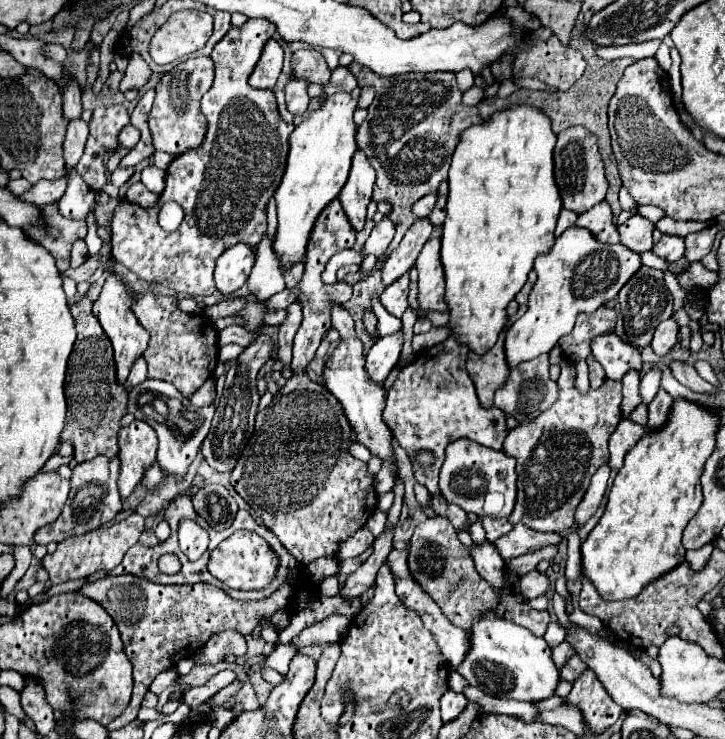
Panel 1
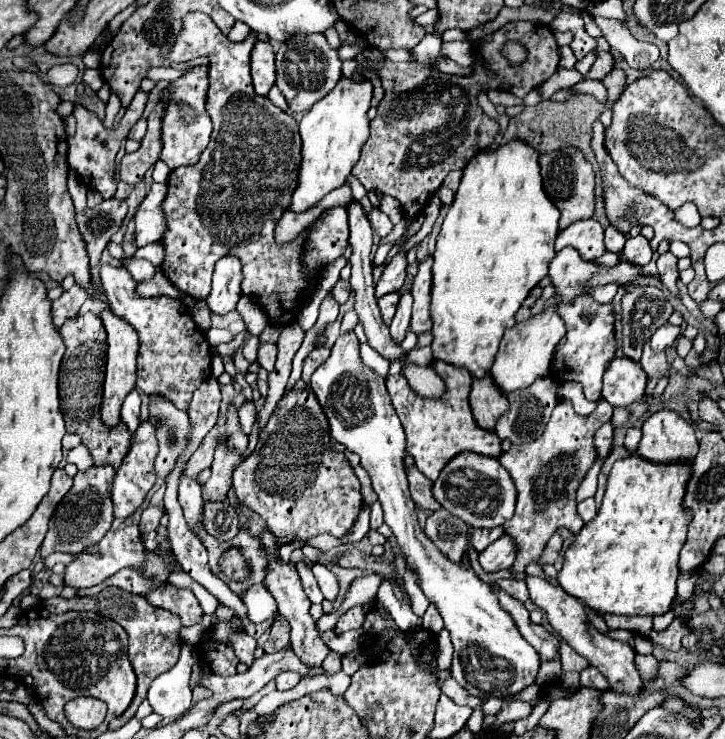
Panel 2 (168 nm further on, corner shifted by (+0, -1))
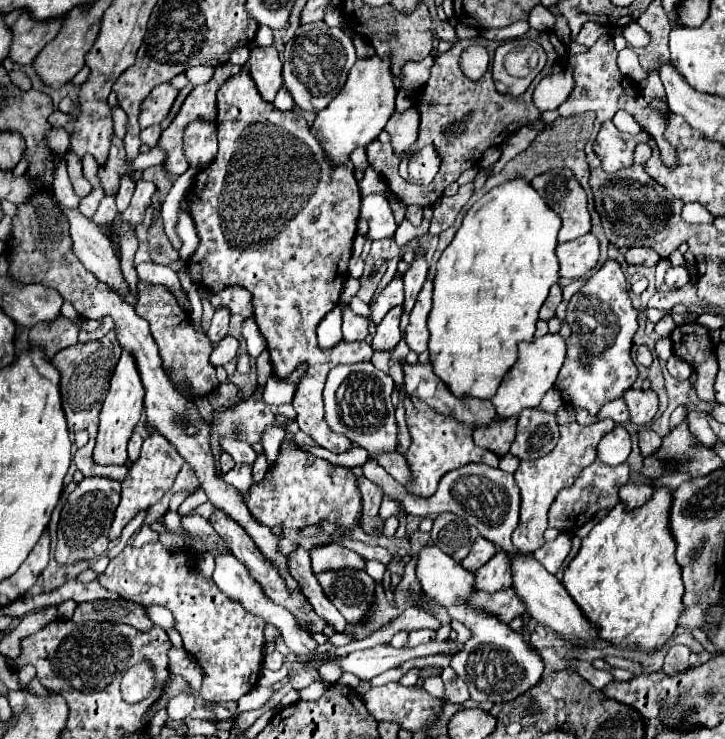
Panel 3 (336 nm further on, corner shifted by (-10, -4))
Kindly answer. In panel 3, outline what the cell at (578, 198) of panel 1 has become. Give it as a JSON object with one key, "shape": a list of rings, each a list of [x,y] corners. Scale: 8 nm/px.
{"shape":[[[553,169],[531,181],[533,189],[543,201],[561,217],[559,243],[573,241],[591,229],[591,217],[587,211],[587,195],[569,169]]]}

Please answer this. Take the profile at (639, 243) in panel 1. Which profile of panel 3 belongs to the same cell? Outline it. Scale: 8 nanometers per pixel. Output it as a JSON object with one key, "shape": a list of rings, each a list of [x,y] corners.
{"shape":[[[635,247],[635,249],[627,249],[625,263],[653,267],[653,265],[659,263],[659,255],[653,249],[647,249],[647,247]]]}

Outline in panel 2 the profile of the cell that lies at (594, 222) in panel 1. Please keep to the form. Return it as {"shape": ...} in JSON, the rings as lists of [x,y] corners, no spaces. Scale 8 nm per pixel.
{"shape":[[[595,218],[573,222],[573,226],[567,226],[559,232],[555,250],[561,250],[565,246],[577,248],[585,260],[595,260],[603,256],[607,252],[603,244],[603,226]]]}

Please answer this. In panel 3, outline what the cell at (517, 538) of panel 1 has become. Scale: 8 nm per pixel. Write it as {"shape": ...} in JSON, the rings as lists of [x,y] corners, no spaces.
{"shape":[[[497,553],[487,565],[475,571],[475,589],[485,591],[485,593],[495,593],[501,589],[511,587],[511,569],[509,569],[509,559],[505,553]]]}

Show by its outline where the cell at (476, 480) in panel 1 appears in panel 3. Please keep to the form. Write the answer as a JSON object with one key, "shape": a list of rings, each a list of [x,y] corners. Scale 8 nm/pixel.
{"shape":[[[367,459],[363,465],[363,475],[371,479],[373,483],[379,483],[384,494],[389,495],[391,499],[401,499],[405,501],[405,511],[409,515],[417,517],[427,517],[427,515],[439,515],[443,511],[451,511],[457,517],[469,521],[471,525],[477,527],[479,535],[485,537],[487,541],[493,541],[495,545],[501,545],[505,551],[515,549],[511,543],[511,533],[519,523],[519,487],[515,485],[513,475],[503,473],[501,469],[493,469],[487,465],[471,463],[463,465],[463,469],[455,469],[439,481],[439,487],[433,497],[421,499],[421,497],[411,497],[405,493],[403,485],[397,483],[391,475],[383,471],[383,467],[375,459]]]}

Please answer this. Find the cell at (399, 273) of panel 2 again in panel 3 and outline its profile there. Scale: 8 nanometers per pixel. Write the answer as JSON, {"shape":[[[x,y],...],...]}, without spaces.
{"shape":[[[393,279],[371,303],[371,321],[375,325],[381,323],[381,319],[397,305],[403,305],[403,281]]]}

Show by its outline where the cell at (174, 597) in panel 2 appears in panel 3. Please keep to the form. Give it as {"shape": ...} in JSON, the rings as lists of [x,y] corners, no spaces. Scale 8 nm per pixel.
{"shape":[[[161,543],[143,547],[127,545],[111,559],[107,571],[99,575],[99,583],[123,599],[141,605],[163,605],[173,613],[185,651],[197,659],[203,671],[199,689],[203,701],[237,701],[255,687],[263,663],[265,621],[247,613],[243,605],[223,595],[209,577],[203,577],[197,553],[191,553],[191,549],[169,551]]]}

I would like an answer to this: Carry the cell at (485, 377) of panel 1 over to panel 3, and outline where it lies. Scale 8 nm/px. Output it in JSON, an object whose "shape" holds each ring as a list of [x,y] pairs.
{"shape":[[[509,417],[509,419],[499,419],[489,427],[475,429],[473,433],[475,445],[493,451],[499,457],[507,455],[511,441],[515,439],[515,423],[517,423],[517,417]]]}

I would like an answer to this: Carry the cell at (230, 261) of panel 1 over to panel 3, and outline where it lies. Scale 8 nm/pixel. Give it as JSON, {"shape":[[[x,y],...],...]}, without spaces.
{"shape":[[[221,307],[221,309],[215,311],[211,327],[207,329],[207,337],[209,337],[213,347],[227,335],[227,329],[229,329],[229,309]]]}

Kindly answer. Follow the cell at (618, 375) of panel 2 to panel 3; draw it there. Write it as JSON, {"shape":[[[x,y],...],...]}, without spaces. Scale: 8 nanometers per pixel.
{"shape":[[[629,389],[625,393],[625,403],[631,413],[631,421],[635,425],[645,425],[651,423],[655,413],[657,413],[657,395],[653,391],[635,391]]]}

